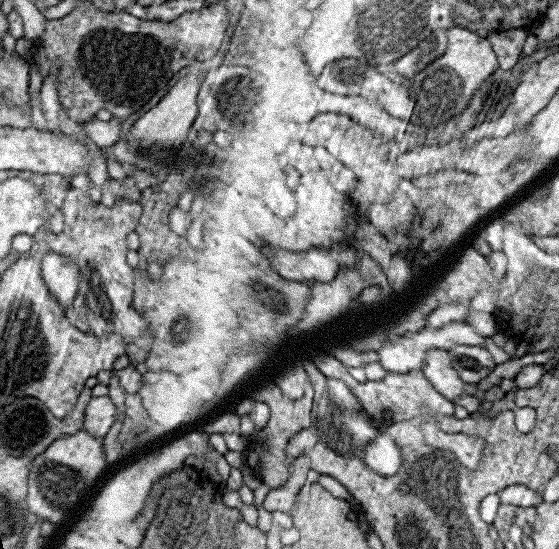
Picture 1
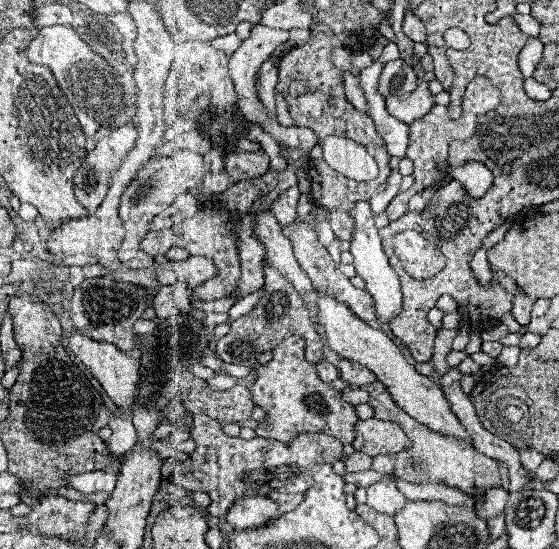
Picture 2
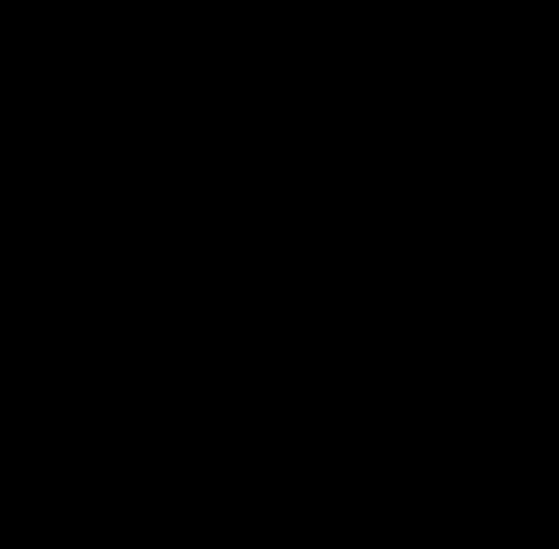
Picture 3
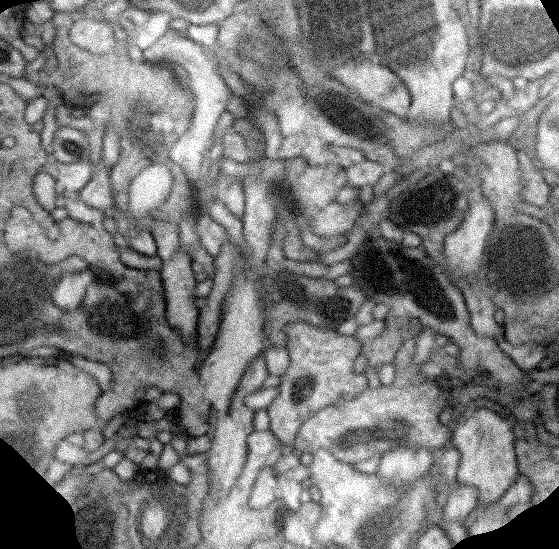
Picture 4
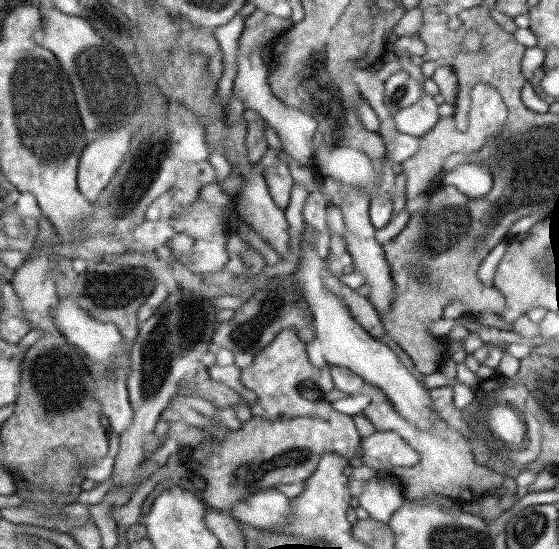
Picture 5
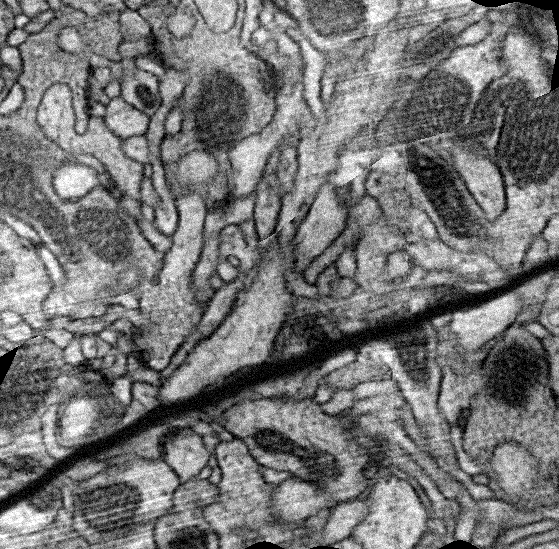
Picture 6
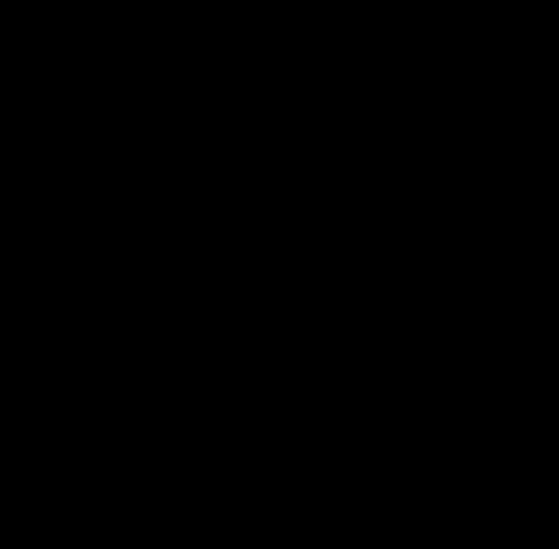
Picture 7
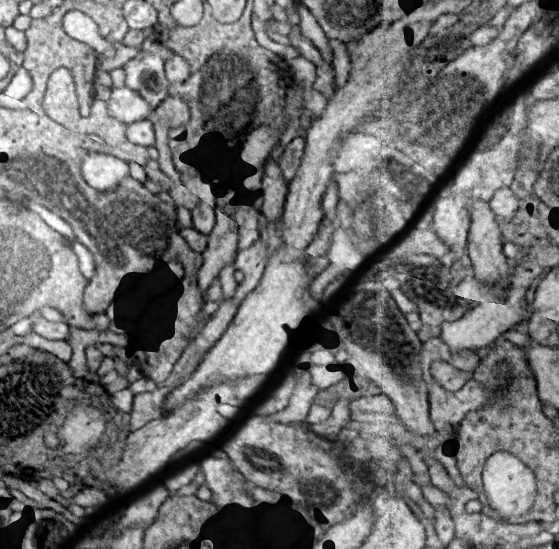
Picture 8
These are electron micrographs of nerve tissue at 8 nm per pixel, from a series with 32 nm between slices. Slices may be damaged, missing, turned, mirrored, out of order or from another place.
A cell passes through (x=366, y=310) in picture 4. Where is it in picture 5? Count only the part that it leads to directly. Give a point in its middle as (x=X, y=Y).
(x=224, y=358)

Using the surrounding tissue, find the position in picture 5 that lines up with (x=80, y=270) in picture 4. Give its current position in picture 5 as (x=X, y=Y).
(x=453, y=170)

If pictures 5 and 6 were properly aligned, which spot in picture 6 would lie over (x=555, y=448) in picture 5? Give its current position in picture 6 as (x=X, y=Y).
(x=28, y=442)

